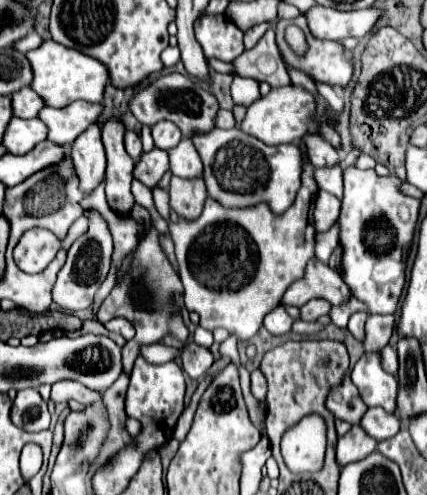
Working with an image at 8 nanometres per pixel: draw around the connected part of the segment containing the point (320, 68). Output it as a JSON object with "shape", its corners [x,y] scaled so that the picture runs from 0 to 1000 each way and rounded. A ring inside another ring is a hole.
{"shape":[[[698,32],[698,36],[684,36],[684,40],[656,40],[646,48],[646,85],[651,85],[651,97],[660,105],[660,117],[665,125],[679,133],[679,137],[693,137],[721,154],[731,154],[740,166],[754,166],[754,170],[768,170],[768,174],[796,174],[796,178],[810,178],[829,154],[829,129],[824,121],[810,113],[810,97],[801,93],[801,85],[782,85],[782,81],[740,81],[731,73],[731,65],[721,65],[721,44],[717,44],[717,32]],[[679,48],[693,48],[712,61],[717,69],[717,81],[721,81],[721,105],[712,117],[693,117],[693,109],[684,109],[684,101],[670,93],[665,85],[665,57],[679,53]]]}

